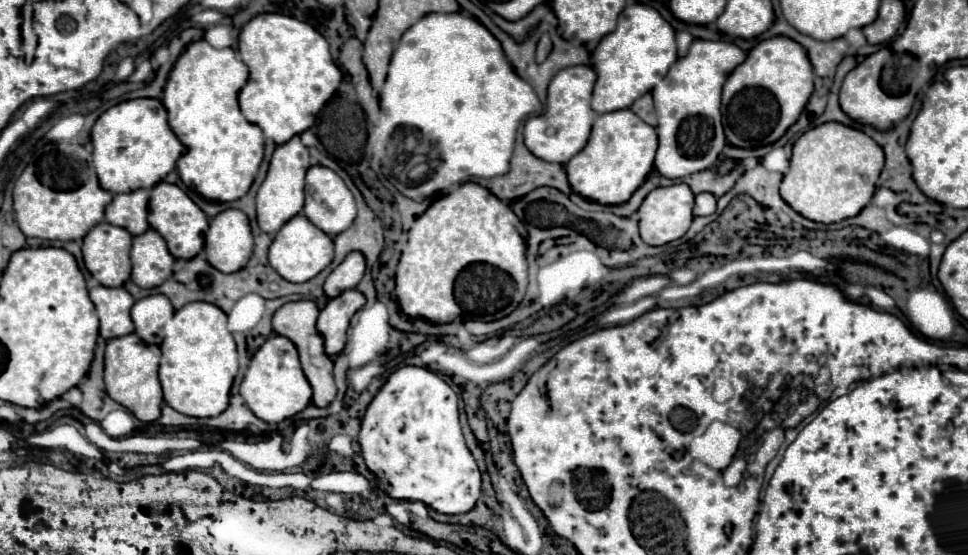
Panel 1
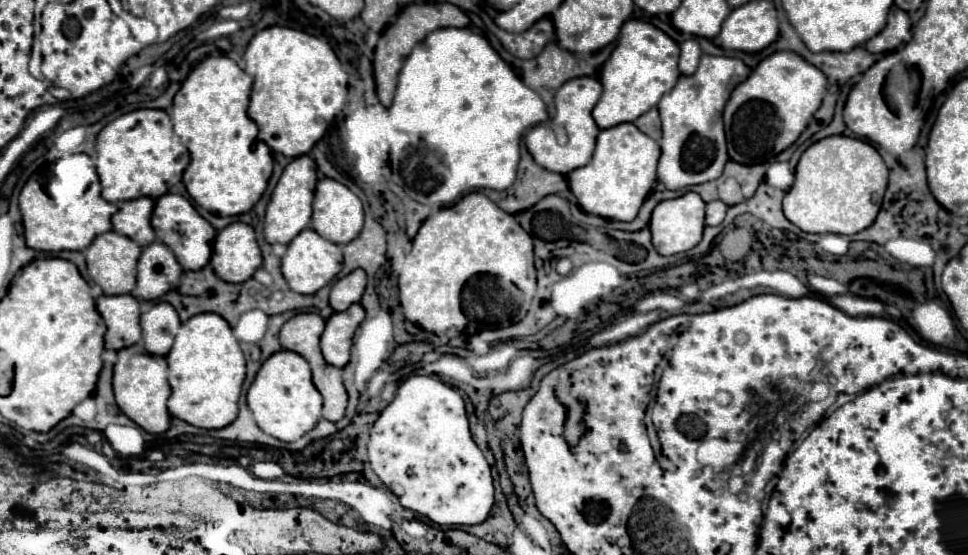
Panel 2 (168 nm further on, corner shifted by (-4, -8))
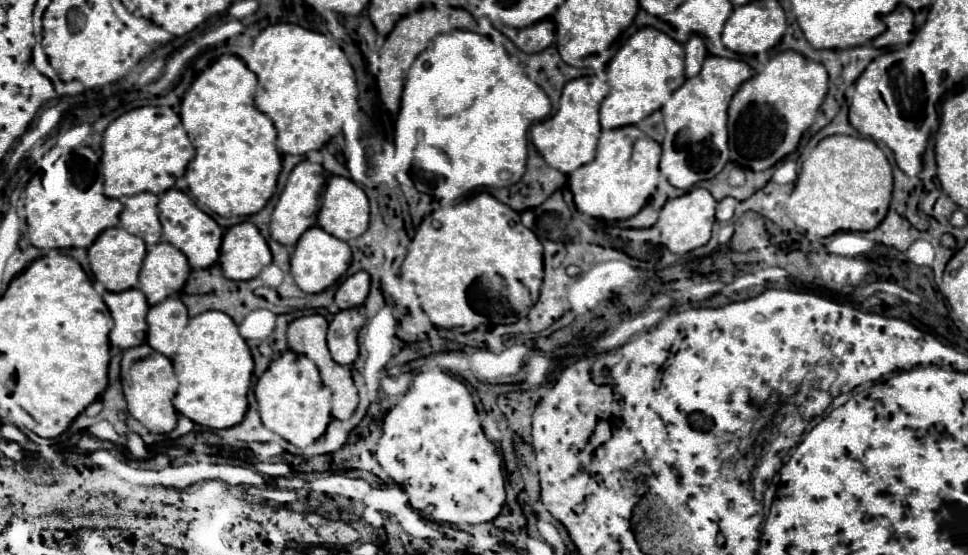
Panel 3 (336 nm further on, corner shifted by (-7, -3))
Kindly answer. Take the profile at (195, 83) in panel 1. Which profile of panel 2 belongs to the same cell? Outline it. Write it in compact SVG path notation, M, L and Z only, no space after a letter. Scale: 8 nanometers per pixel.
M210 55L204 61L200 61L186 77L182 87L174 95L174 105L170 113L174 133L190 151L190 165L186 167L182 177L189 198L196 201L202 209L222 217L250 211L254 203L262 197L268 179L272 175L272 151L258 137L258 125L246 113L250 87L252 87L252 77L246 75L236 61L232 61L226 55L218 55L218 57Z

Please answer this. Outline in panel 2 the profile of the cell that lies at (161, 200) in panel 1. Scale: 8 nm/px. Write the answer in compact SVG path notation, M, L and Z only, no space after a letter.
M166 193L160 199L156 199L156 207L152 213L152 227L156 231L156 239L162 241L174 253L174 257L178 257L178 263L186 271L198 271L210 261L216 229L182 195Z

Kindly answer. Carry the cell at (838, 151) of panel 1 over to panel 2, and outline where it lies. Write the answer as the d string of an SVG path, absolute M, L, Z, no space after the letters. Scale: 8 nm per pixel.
M832 135L812 143L796 165L796 181L784 197L784 215L806 233L854 235L876 219L888 185L880 153L862 139Z

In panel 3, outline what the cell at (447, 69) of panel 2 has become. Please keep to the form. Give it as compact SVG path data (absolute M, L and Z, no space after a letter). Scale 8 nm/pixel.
M455 30L453 34L439 34L435 40L431 40L429 46L413 62L413 66L407 74L407 82L405 82L405 90L403 90L403 98L401 98L401 110L399 110L397 122L395 122L395 146L397 146L397 154L403 160L409 160L407 174L411 176L411 180L419 192L429 194L433 198L441 198L441 200L455 200L455 198L467 194L469 190L475 190L481 186L507 188L507 186L519 182L521 176L525 174L525 162L527 162L527 130L533 122L543 120L549 112L551 112L549 96L533 80L529 80L521 70L517 70L517 66L509 60L509 54L505 52L503 46L493 44L487 36L481 36L481 34L475 34L469 30Z

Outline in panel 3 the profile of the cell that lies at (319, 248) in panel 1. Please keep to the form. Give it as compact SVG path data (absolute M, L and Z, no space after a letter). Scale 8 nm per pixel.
M319 226L309 228L301 236L301 240L297 242L295 252L291 256L291 272L293 272L295 284L307 294L317 294L317 292L323 292L325 288L333 286L345 274L349 264L351 264L351 248L349 248L349 244L335 238L335 236L331 236L331 234L327 234Z

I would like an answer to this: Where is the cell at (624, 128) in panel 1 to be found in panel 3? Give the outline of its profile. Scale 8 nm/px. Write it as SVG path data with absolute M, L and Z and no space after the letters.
M637 126L603 130L593 162L569 174L575 208L581 214L603 220L627 220L635 216L649 200L659 178L661 146L647 138Z

